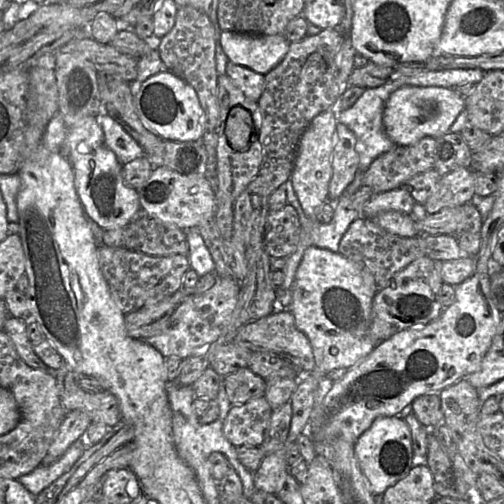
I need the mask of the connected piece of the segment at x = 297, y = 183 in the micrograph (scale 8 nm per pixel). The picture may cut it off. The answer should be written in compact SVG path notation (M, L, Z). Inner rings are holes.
M332 109L321 112L313 118L303 132L296 151L291 181L305 215L318 220L319 207L328 200L332 175L331 158L335 144L336 115Z

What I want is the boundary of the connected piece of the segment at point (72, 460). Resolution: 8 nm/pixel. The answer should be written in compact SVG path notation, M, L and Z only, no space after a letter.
M82 439L74 442L67 451L51 464L40 464L30 473L17 480L36 498L63 474L67 473L80 458L86 447Z

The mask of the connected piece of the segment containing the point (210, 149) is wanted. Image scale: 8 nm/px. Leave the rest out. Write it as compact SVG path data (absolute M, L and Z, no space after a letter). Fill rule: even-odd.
M180 6L173 28L163 36L158 51L165 69L190 84L196 91L204 112L204 134L202 142L209 162L217 168L217 122L219 117L216 69L216 31L206 13L193 6Z

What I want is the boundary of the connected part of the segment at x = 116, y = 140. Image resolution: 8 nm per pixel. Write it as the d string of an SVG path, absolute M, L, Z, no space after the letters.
M106 112L99 113L96 120L104 132L106 145L115 153L122 165L146 156L146 151L141 145Z

